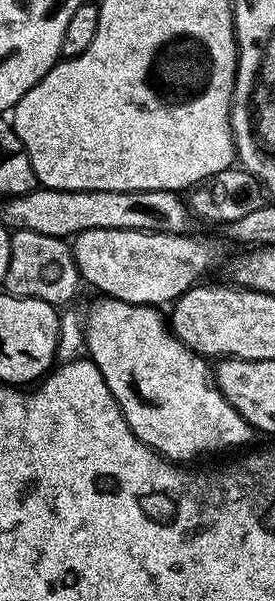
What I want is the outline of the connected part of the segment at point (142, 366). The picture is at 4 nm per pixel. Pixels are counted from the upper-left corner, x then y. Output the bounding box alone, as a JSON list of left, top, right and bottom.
[84,296,254,464]

